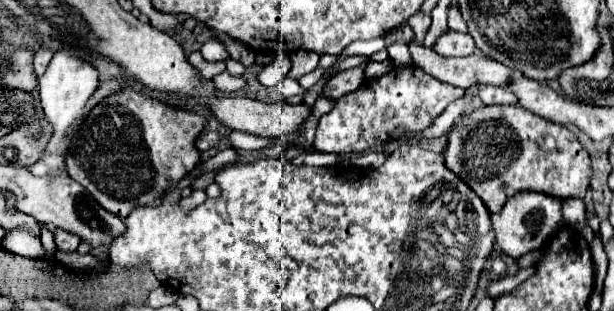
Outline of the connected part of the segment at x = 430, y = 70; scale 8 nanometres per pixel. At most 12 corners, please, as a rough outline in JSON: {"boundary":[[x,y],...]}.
{"boundary":[[408,43],[416,67],[450,85],[506,87],[514,71],[484,55],[440,57]]}

